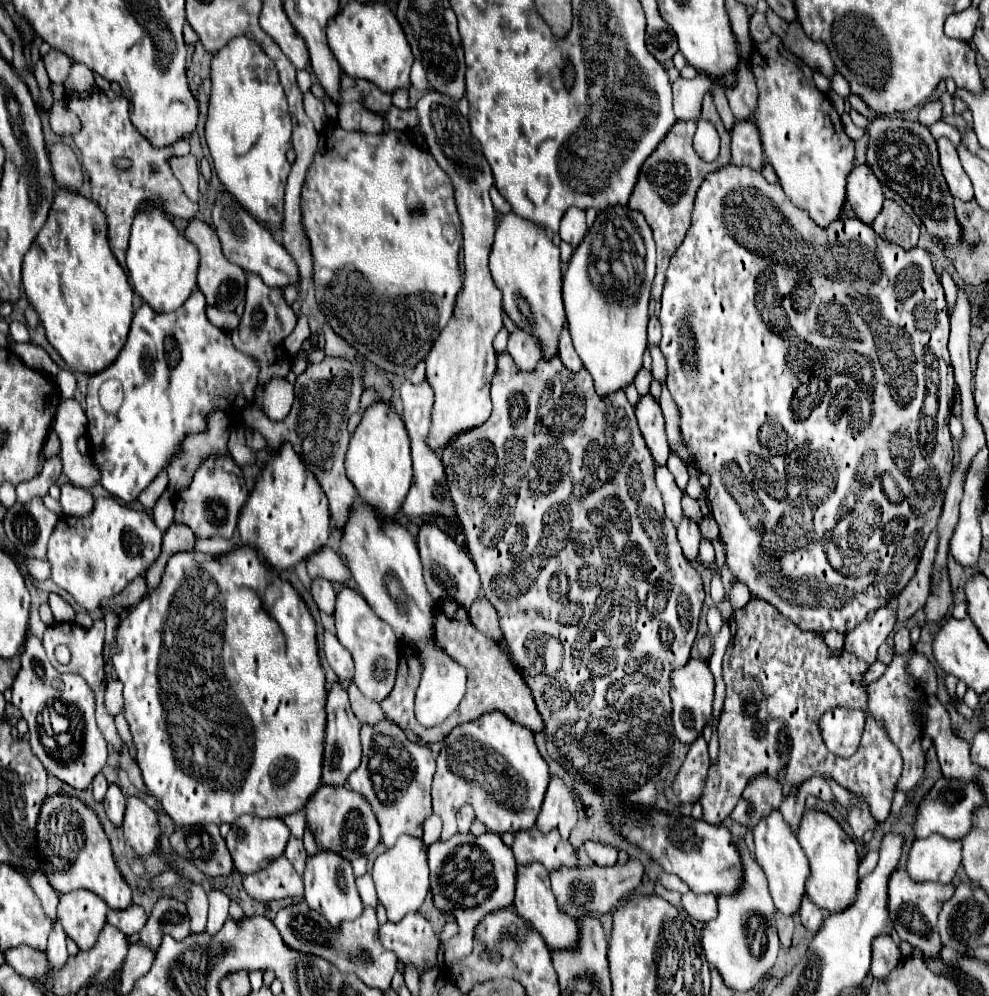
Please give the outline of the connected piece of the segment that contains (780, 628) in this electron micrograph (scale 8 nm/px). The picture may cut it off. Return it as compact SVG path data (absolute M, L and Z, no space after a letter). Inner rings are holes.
M752 598L746 608L734 610L728 624L730 644L724 654L726 702L716 728L720 740L720 756L718 764L710 766L706 788L700 796L704 820L710 824L722 824L726 818L730 818L746 784L760 772L766 772L768 776L778 778L778 782L792 786L800 786L812 776L832 776L840 786L856 792L856 796L864 796L872 808L872 814L880 822L884 822L890 814L894 786L902 774L902 756L898 748L888 740L888 736L884 736L880 724L874 724L874 720L868 718L868 728L864 730L862 744L856 756L840 760L838 756L828 752L818 724L828 710L838 706L864 710L866 686L860 684L860 672L866 672L868 666L846 650L842 654L832 654L824 646L822 636L816 636L814 632L800 632L800 628L796 628L788 618L780 616L780 612L776 612L770 604L756 598Z

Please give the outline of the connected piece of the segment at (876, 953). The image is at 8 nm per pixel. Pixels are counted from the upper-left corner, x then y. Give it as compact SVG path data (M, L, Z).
M886 934L886 936L878 936L872 944L872 968L870 974L876 980L886 978L896 964L900 962L900 950L894 944L894 940Z

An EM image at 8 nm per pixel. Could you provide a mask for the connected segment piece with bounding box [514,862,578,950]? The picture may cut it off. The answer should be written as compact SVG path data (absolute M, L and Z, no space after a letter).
M532 862L532 864L524 864L518 866L516 870L516 898L514 898L514 908L520 916L524 916L526 920L530 920L534 924L534 928L544 936L546 944L554 950L564 950L576 944L578 940L578 926L576 920L570 916L560 916L554 894L550 890L550 878L548 878L548 870L540 864L540 862Z

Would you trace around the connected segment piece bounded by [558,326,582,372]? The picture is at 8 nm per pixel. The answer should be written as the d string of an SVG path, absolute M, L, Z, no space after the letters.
M564 326L562 334L560 334L560 344L558 344L558 356L562 358L564 366L572 372L578 372L582 368L582 360L580 356L576 354L574 346L572 346L572 336L570 336L570 330L568 326Z

